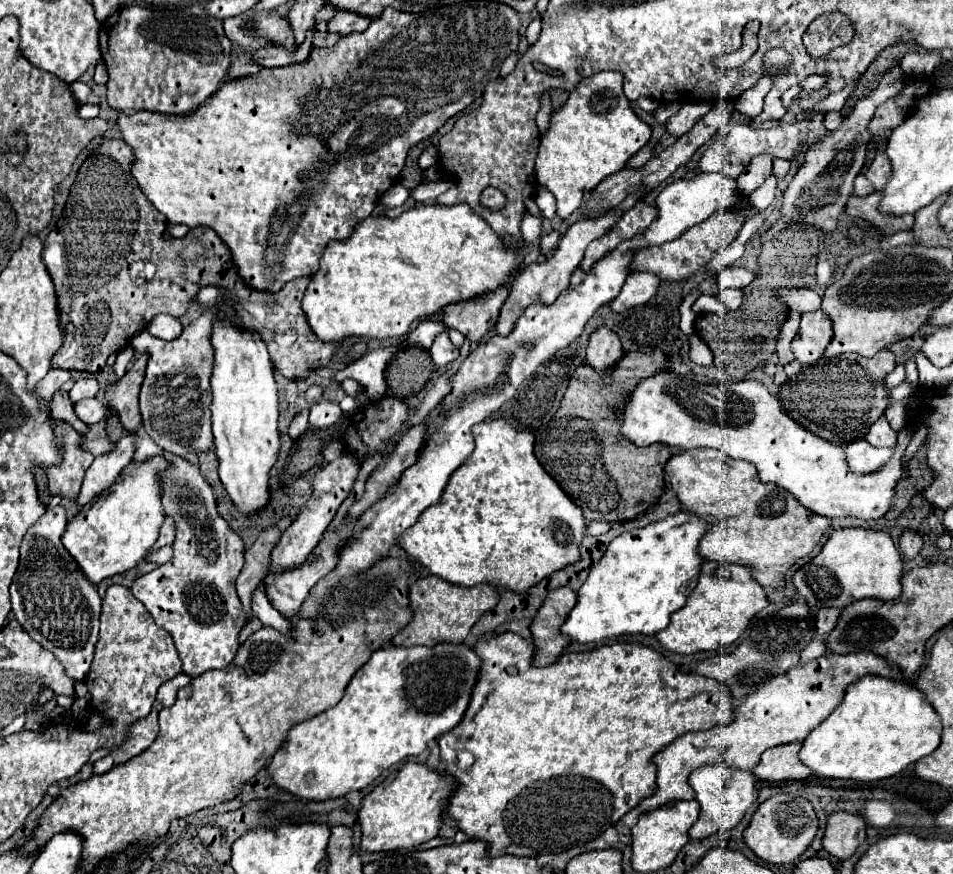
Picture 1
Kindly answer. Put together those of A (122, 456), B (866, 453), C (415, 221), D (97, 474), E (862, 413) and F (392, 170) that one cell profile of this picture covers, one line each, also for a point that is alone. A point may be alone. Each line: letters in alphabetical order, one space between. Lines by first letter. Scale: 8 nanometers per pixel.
A D
B
C
E
F

